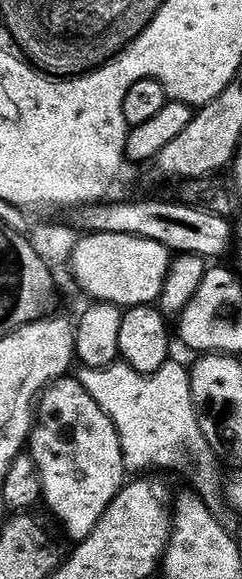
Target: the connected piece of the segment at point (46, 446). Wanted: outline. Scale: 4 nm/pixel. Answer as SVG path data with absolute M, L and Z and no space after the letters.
M67 374L59 380L51 380L42 389L36 401L36 415L28 437L28 454L38 468L42 483L41 503L74 535L87 536L111 498L121 490L124 483L124 463L120 438L104 410L96 406L96 398L84 390L82 383Z

